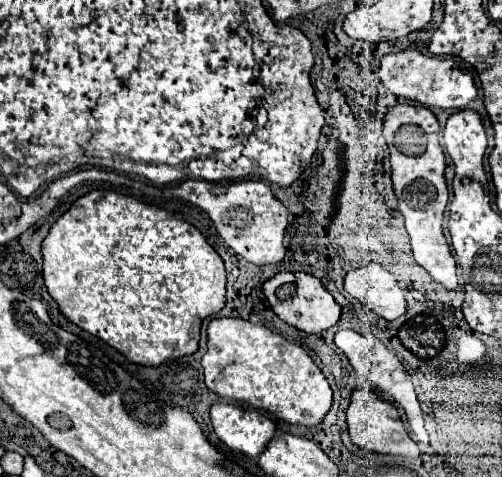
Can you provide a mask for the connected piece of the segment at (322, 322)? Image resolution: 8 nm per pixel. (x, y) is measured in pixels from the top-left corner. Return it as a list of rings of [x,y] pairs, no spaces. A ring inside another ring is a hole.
[[[278,272],[276,276],[272,276],[270,280],[264,282],[264,294],[274,310],[274,314],[284,320],[286,324],[306,332],[306,334],[320,334],[332,326],[336,326],[336,322],[340,320],[340,306],[336,304],[336,300],[332,298],[332,294],[322,286],[322,282],[306,272]],[[292,282],[296,286],[294,296],[290,296],[288,300],[280,300],[276,296],[276,288],[282,284]]]

